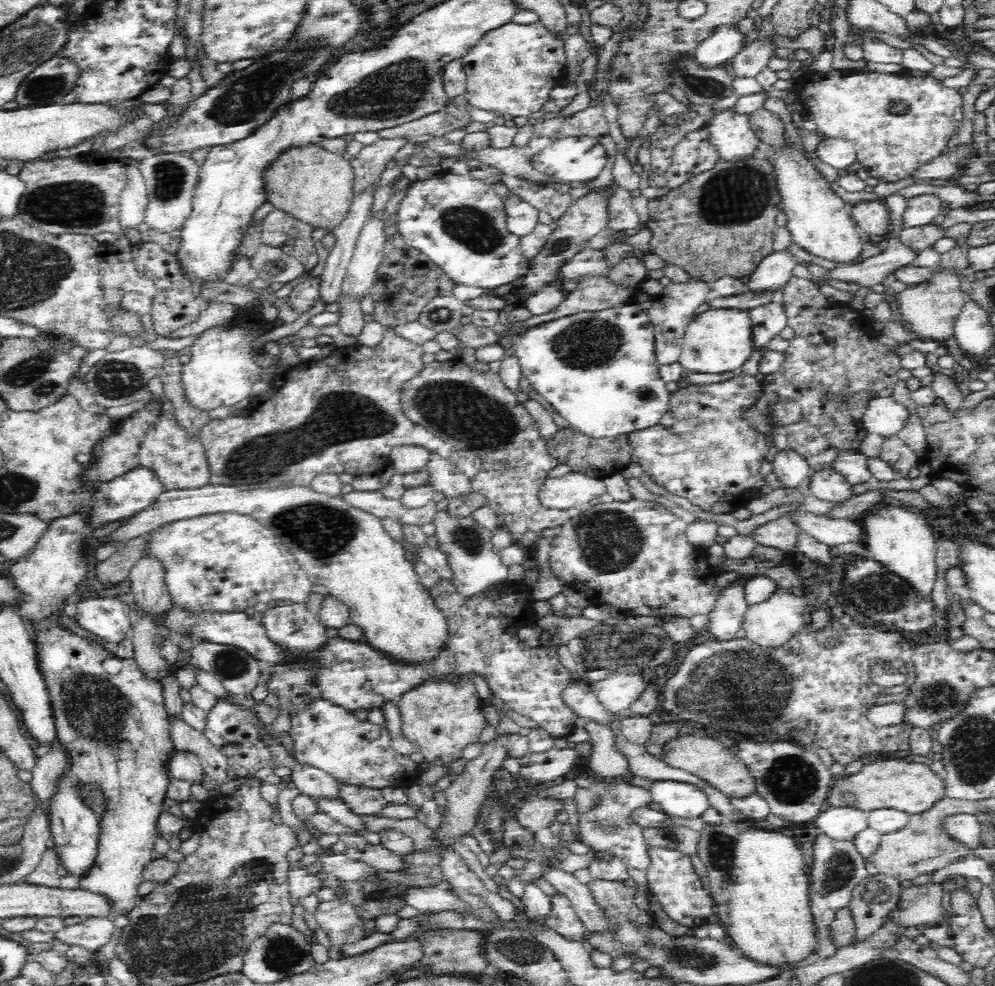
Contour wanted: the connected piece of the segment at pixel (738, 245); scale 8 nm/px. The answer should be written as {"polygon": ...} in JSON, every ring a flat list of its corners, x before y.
{"polygon":[[762,155,736,164,716,162,708,172,690,177,678,188,667,188,662,198,649,200,649,220,646,224,653,237,650,245,653,253,665,263,686,270,696,281,711,284,724,276,750,276,758,264,773,252,773,233,781,198,776,186,773,167]]}

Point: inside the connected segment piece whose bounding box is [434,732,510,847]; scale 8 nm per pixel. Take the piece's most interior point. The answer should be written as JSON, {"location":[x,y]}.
{"location":[464,796]}

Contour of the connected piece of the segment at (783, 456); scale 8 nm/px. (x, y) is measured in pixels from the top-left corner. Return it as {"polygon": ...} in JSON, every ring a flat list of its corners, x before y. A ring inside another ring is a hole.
{"polygon":[[780,450,773,462,773,472,780,480,785,490,796,490,798,486,812,477,811,466,797,452,793,450]]}

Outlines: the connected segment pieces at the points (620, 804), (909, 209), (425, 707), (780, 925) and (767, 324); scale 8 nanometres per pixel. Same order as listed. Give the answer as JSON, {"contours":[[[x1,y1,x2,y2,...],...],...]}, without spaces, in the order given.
{"contours":[[[600,778,591,779,590,792,598,796,598,802,594,808,586,810,579,815,578,841,584,847,594,850,594,852,607,852,614,858,623,862,627,868,636,868,636,870,645,870,650,864,650,857,643,836,643,828,634,821,634,810,648,807,652,802,651,790,646,790,642,786,634,786,624,780,606,780]],[[922,194,910,198,903,212,903,229,917,228,931,224,932,220,940,214,942,201,932,194]],[[434,676,423,680,420,684,412,687,400,697,396,704,400,712,401,730,404,739,412,744,415,752,424,755,425,762,435,766,450,765,452,762,461,758,462,750,473,743,478,742,483,730,486,728,487,721,484,718,480,696,472,679,469,676]],[[724,821,722,825,698,824,700,832,698,840,698,849,696,854,704,862,708,872,708,880,710,880,710,894,718,908,717,916,720,918,720,923,724,925,727,934,732,938,738,948,746,955,746,957,771,965,782,965,784,963,799,963,807,954,816,951,818,940,815,937,815,926,809,909,808,887,810,884,809,868,806,866,805,856,802,855,798,844,795,844,794,838,781,834,778,830,766,831,758,830,758,828,748,827,746,822,731,822]],[[770,302,749,310,752,323,753,350,764,350,770,340,782,332,787,325,787,316,782,304]]]}

